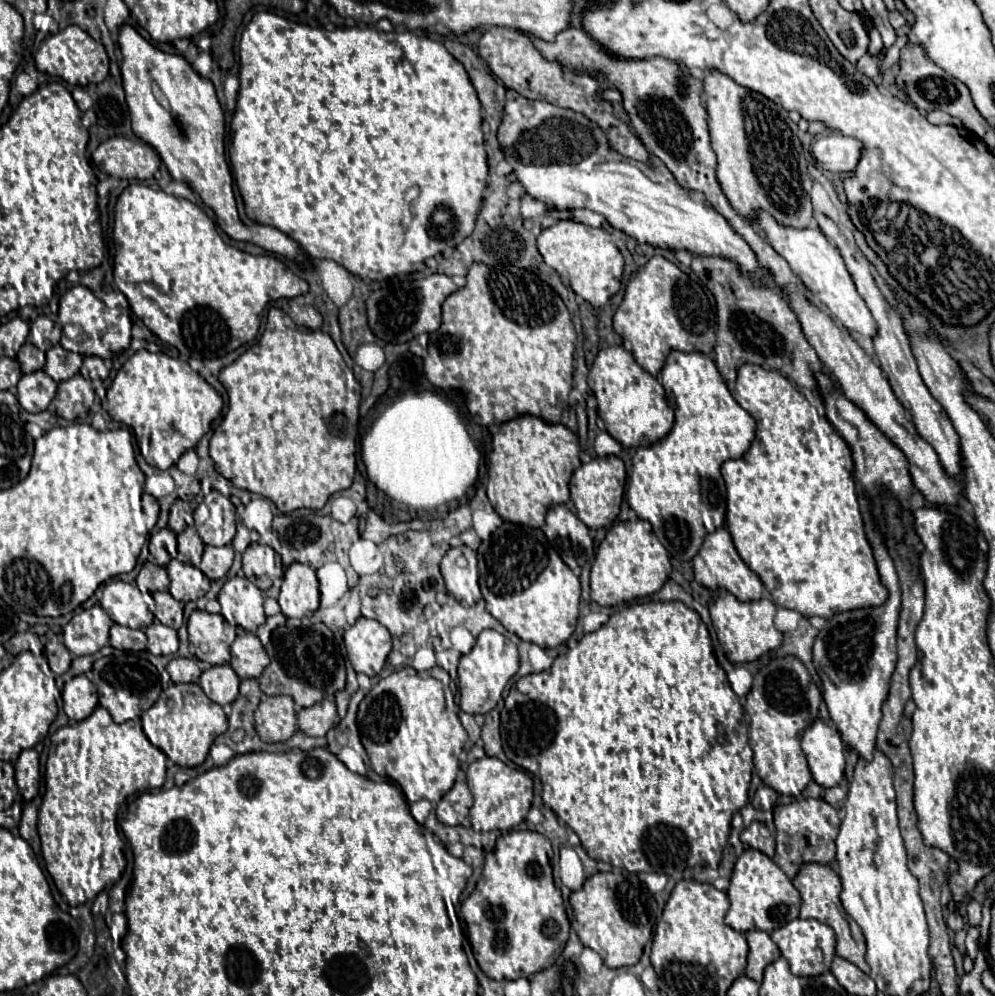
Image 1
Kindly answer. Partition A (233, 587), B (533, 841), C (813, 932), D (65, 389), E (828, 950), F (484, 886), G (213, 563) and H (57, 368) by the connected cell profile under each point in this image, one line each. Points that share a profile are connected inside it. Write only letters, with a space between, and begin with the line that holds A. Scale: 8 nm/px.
A
B F
C E
D
G
H

